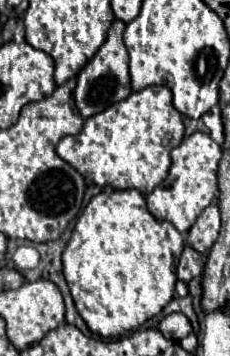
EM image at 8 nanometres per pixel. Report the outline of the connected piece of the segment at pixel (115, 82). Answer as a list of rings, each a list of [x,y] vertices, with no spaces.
[[[115,20],[107,32],[107,40],[97,50],[97,54],[87,62],[87,66],[77,74],[77,88],[75,88],[75,106],[83,118],[89,118],[115,102],[125,100],[131,94],[131,78],[129,78],[129,54],[123,44],[123,30],[125,24]]]

